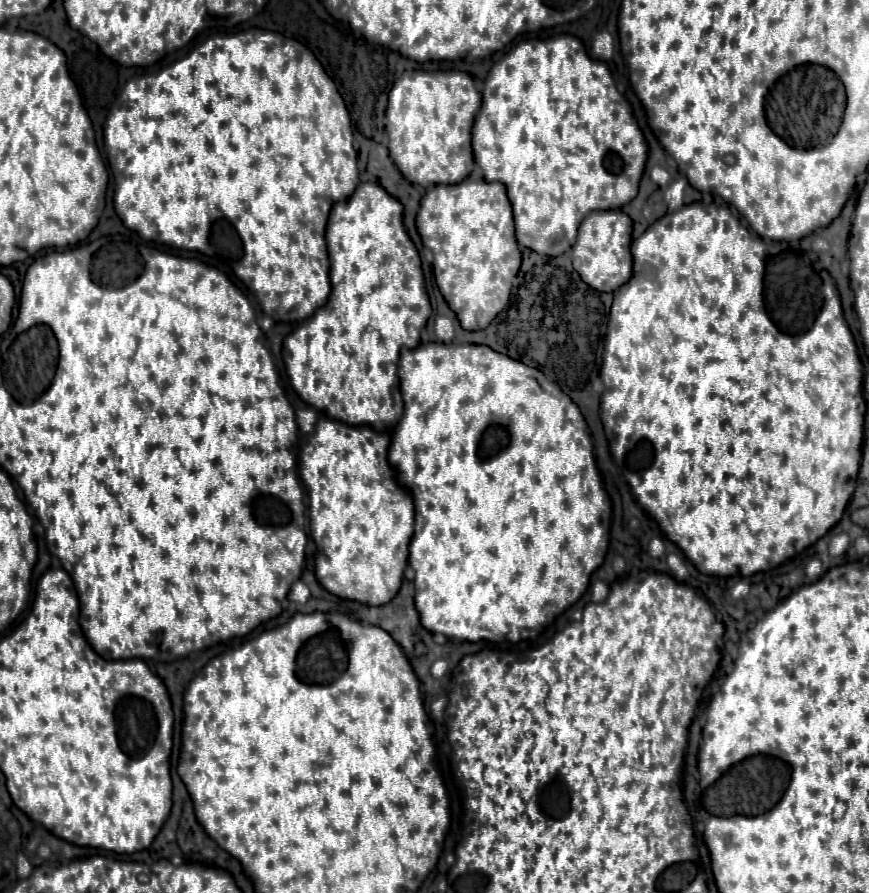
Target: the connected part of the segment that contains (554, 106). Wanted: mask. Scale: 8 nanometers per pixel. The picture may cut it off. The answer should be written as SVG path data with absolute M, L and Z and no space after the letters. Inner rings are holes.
M570 34L548 38L546 46L542 46L540 50L536 50L534 46L528 46L528 50L524 50L524 46L516 46L514 52L510 52L502 62L498 62L498 64L492 66L492 70L490 70L490 74L486 78L482 96L484 96L484 102L482 102L482 108L480 108L480 112L476 116L476 122L474 122L474 128L472 128L474 158L480 164L480 168L484 172L484 178L488 182L496 180L496 182L502 182L508 188L508 198L510 198L512 208L514 208L516 238L518 238L520 246L532 248L538 254L560 256L560 254L564 254L566 250L570 250L574 246L574 242L576 242L576 230L578 230L582 218L588 212L592 212L592 210L618 210L620 206L624 206L624 204L628 204L630 200L636 198L636 194L638 194L638 182L642 178L646 156L648 156L648 144L644 140L642 130L636 124L636 118L632 114L630 104L618 92L616 82L614 82L614 78L610 74L608 64L592 58L586 52L586 46L578 38L574 38ZM530 58L536 58L536 64L532 64Z

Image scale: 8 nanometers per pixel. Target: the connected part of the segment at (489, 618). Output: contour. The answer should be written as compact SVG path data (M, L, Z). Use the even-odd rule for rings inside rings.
M428 342L428 344L420 344L418 348L404 348L402 354L400 354L400 390L402 390L402 398L404 398L404 416L400 418L400 422L396 424L394 428L394 436L392 436L392 444L390 444L390 450L388 450L388 460L390 464L396 468L398 472L398 478L400 478L400 484L404 484L412 496L414 496L414 506L416 506L416 532L414 532L414 538L412 538L412 544L410 544L410 566L414 568L416 572L416 578L414 578L414 584L416 584L416 610L420 612L420 620L422 620L422 626L430 632L438 632L438 634L444 634L452 640L468 640L468 642L478 642L478 640L490 640L490 642L520 642L520 640L526 640L526 638L536 638L538 632L550 624L560 612L564 612L566 608L570 608L588 588L590 584L590 574L596 570L596 566L602 564L604 560L604 552L608 548L608 530L610 530L610 516L612 516L612 506L610 506L610 498L604 490L604 482L602 482L602 476L596 468L596 460L594 460L594 452L592 452L592 438L588 434L588 426L586 426L586 420L584 416L580 414L580 408L572 402L572 398L568 394L564 394L560 390L560 386L556 382L550 382L546 380L546 376L540 372L540 370L534 370L532 366L526 366L524 362L518 362L506 354L498 354L496 350L490 350L490 346L474 346L474 344L442 344L442 342Z

